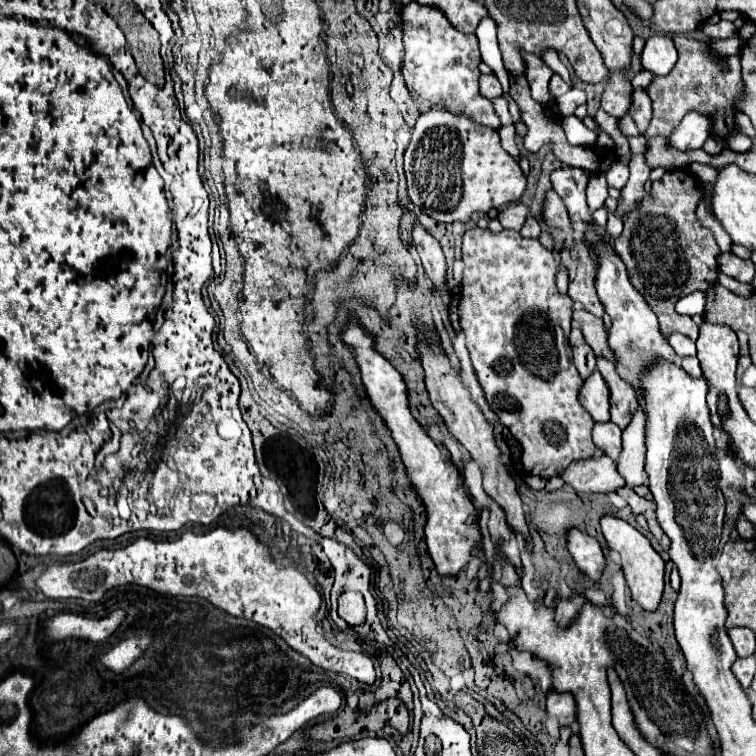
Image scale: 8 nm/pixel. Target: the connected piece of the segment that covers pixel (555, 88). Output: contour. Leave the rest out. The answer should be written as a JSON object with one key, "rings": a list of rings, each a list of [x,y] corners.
{"rings":[[[553,73],[551,83],[549,83],[549,91],[551,91],[553,97],[559,97],[559,95],[563,95],[563,93],[569,91],[569,85],[567,85],[567,83],[557,75],[557,73]]]}

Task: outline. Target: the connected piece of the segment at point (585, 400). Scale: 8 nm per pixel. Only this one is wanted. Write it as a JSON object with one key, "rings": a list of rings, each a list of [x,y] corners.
{"rings":[[[595,371],[581,387],[579,393],[579,401],[581,405],[591,413],[591,417],[599,423],[609,421],[609,409],[611,409],[611,401],[609,401],[609,387],[605,383],[605,379],[601,377],[599,371]]]}

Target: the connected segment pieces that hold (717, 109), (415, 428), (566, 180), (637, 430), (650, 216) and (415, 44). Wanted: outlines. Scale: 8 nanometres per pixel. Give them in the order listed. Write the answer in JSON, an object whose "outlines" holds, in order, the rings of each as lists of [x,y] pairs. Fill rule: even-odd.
{"outlines":[[[[675,37],[675,47],[679,53],[679,61],[671,69],[669,75],[655,77],[653,83],[647,87],[651,101],[653,101],[653,119],[645,131],[645,137],[667,137],[687,113],[687,109],[697,109],[705,113],[713,121],[713,135],[727,137],[735,129],[735,97],[741,97],[741,65],[739,55],[719,57],[711,53],[707,41],[697,41],[691,37]]],[[[349,323],[343,333],[343,339],[347,345],[355,349],[367,395],[373,407],[385,419],[387,427],[391,429],[391,437],[399,445],[403,463],[407,467],[407,475],[411,477],[413,487],[417,489],[419,497],[423,499],[427,507],[425,539],[429,545],[431,559],[441,575],[455,575],[471,561],[471,549],[475,547],[475,543],[481,543],[479,529],[467,521],[469,515],[475,513],[475,507],[459,481],[459,471],[455,467],[447,467],[441,455],[441,449],[433,443],[433,439],[425,433],[425,429],[411,415],[409,405],[407,405],[405,381],[399,375],[399,371],[383,355],[379,355],[373,349],[373,335],[363,331],[359,323]]],[[[563,165],[561,169],[555,169],[551,173],[553,189],[563,199],[569,215],[579,215],[585,223],[593,221],[591,211],[587,207],[587,199],[585,199],[587,179],[589,179],[589,173],[585,173],[581,169],[569,169],[567,165]]],[[[643,405],[633,415],[633,421],[623,431],[623,451],[617,461],[619,475],[627,481],[629,487],[647,485],[645,473],[645,415]]],[[[681,167],[667,171],[653,183],[651,191],[645,193],[635,211],[625,215],[625,229],[615,241],[615,249],[627,265],[633,287],[645,297],[647,305],[657,315],[659,329],[665,337],[681,333],[691,341],[697,341],[699,327],[689,315],[679,315],[675,311],[675,303],[697,289],[709,289],[719,275],[719,245],[695,213],[699,201],[703,199],[705,191],[691,169]]],[[[411,1],[401,9],[401,21],[405,31],[403,67],[411,73],[411,87],[419,99],[439,105],[453,115],[465,115],[481,125],[499,129],[501,121],[493,109],[493,103],[479,93],[481,55],[477,35],[457,31],[439,7],[421,5],[417,1]]]]}

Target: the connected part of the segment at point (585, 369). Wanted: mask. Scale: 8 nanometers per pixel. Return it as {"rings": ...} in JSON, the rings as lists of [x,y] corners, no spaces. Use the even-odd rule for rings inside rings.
{"rings":[[[579,327],[571,329],[569,343],[573,349],[573,363],[575,363],[577,371],[581,373],[581,377],[587,379],[597,369],[597,357],[593,353],[593,349],[587,345],[587,341],[583,339],[583,333]]]}

